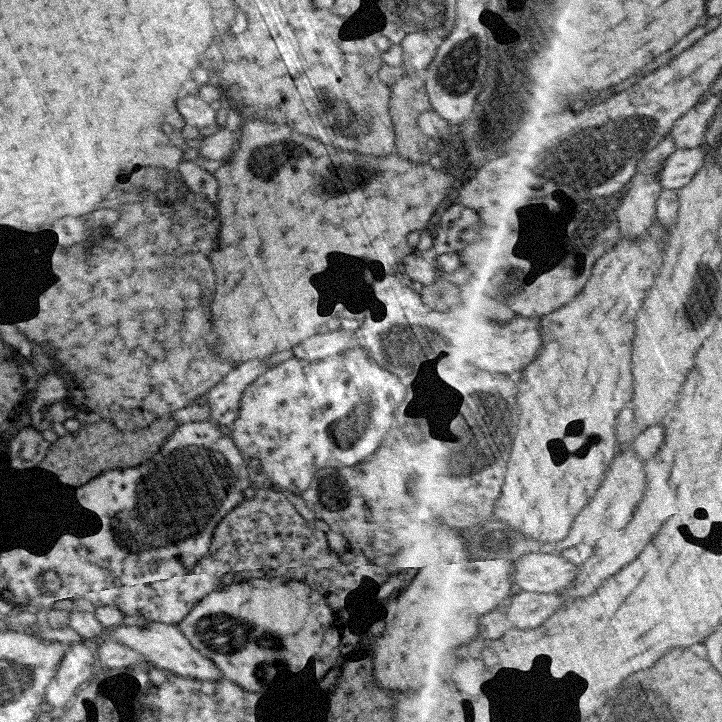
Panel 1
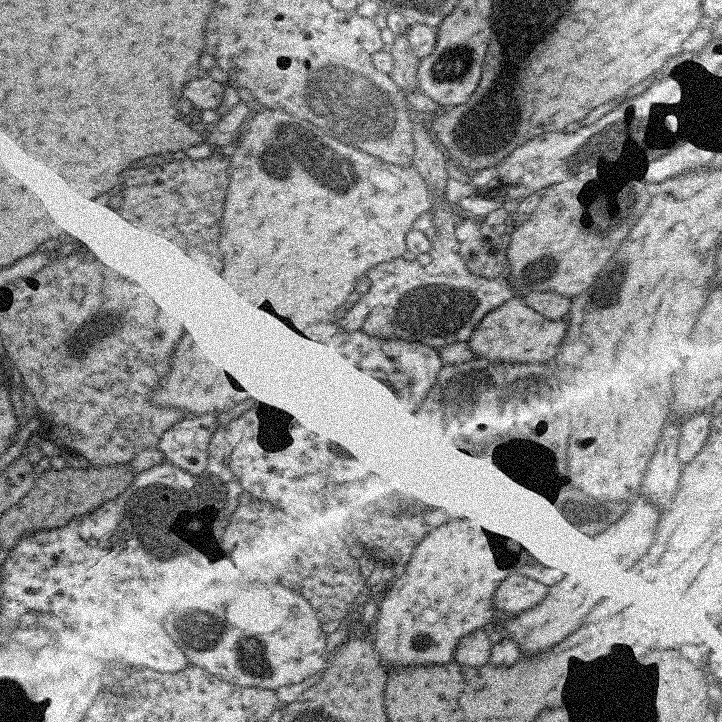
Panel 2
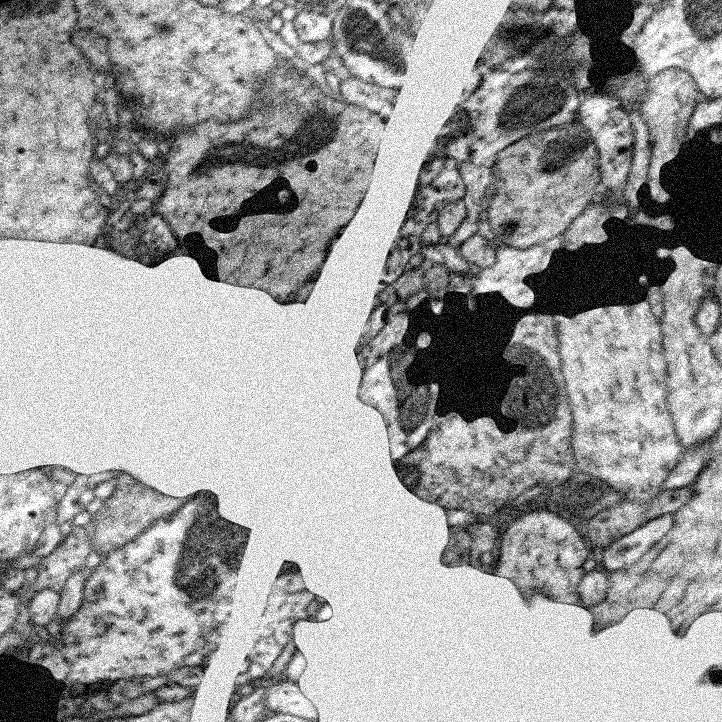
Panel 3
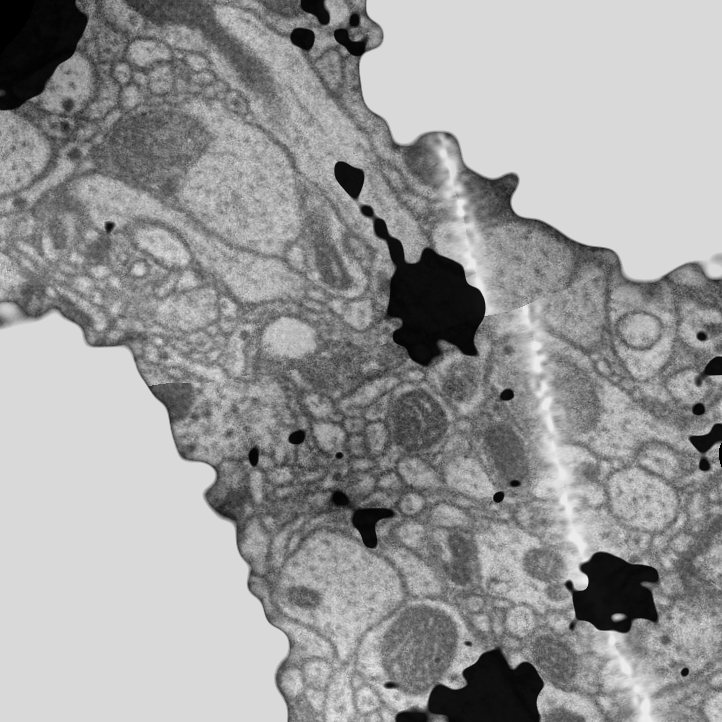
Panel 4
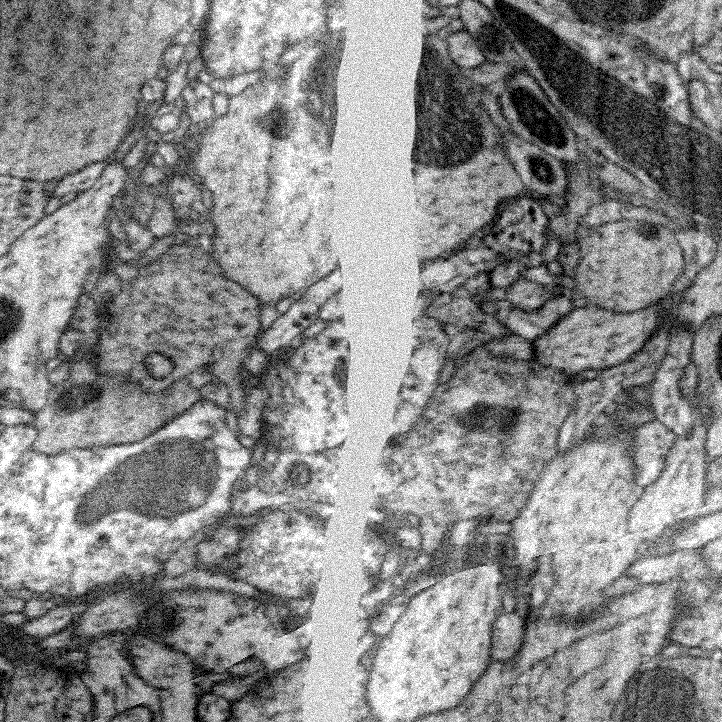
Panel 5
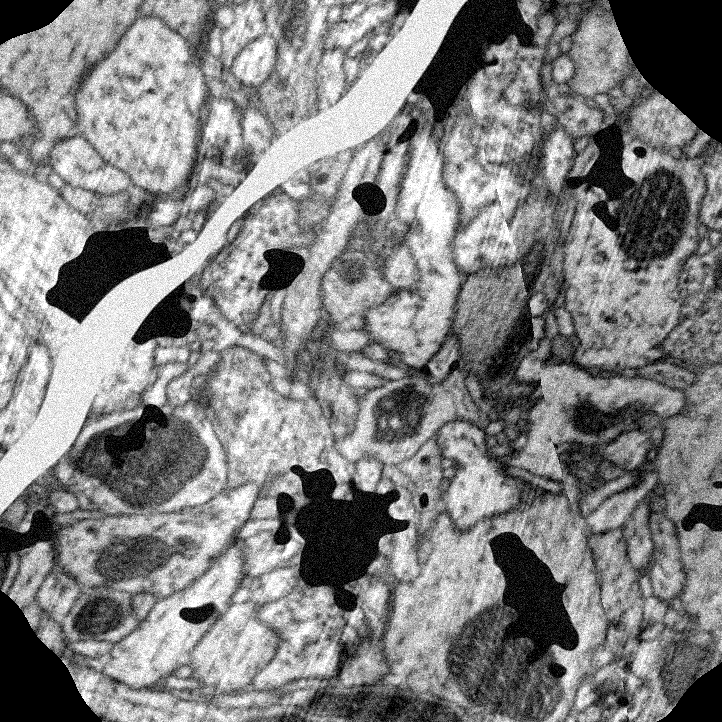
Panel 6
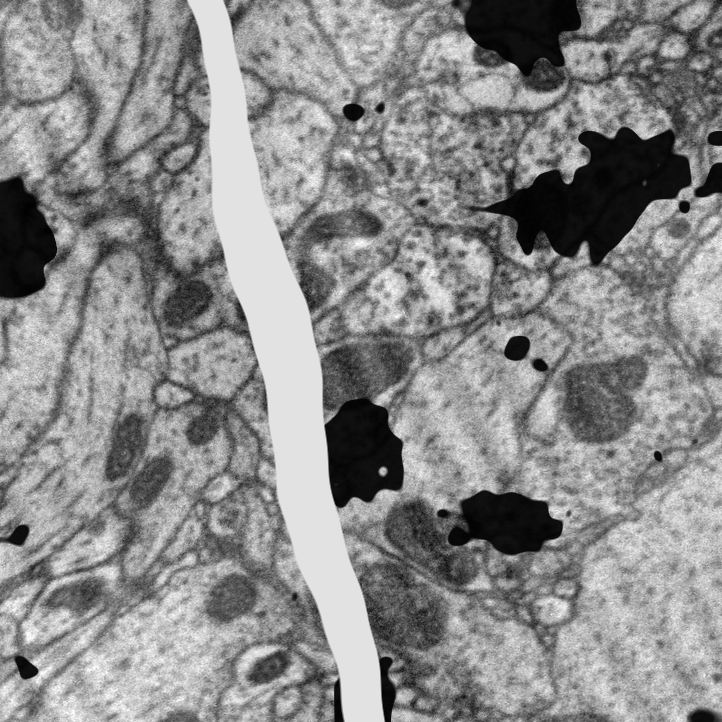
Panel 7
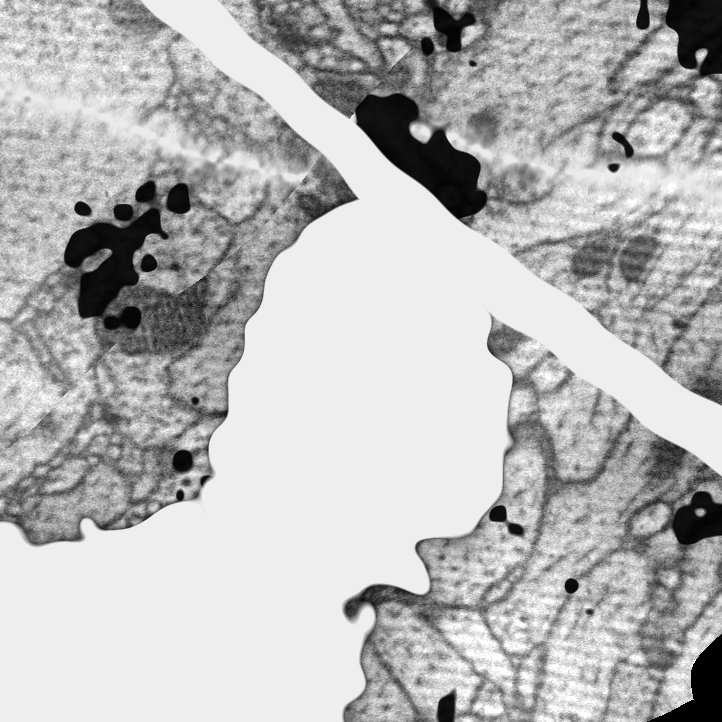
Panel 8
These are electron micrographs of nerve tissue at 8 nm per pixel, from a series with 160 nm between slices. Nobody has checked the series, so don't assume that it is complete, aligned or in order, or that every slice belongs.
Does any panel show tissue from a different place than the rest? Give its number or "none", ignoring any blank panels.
4

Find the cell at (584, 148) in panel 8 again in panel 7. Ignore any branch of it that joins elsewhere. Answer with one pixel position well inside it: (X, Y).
(191, 533)

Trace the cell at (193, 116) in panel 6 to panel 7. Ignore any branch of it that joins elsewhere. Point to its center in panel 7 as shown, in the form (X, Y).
(276, 173)

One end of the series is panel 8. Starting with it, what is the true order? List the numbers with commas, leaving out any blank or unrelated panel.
8, 7, 2, 1, 3, 5, 6

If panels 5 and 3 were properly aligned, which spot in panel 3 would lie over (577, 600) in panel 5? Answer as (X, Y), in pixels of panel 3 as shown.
(646, 535)

